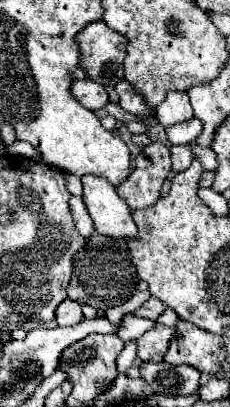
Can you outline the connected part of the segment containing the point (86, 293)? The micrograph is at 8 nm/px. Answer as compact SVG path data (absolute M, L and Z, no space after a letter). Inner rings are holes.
M94 232L88 238L86 246L78 252L78 256L80 258L74 262L72 280L68 284L68 298L72 298L78 304L90 304L94 308L112 308L120 306L134 294L138 276L132 268L130 252L124 242L110 240L108 236Z

